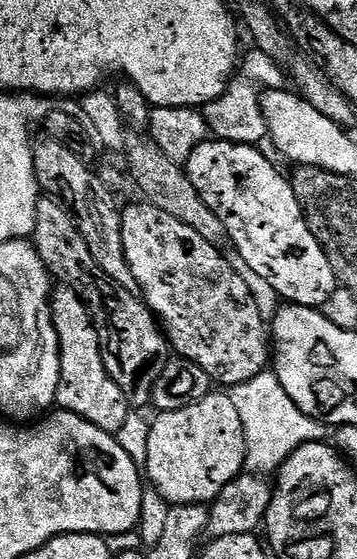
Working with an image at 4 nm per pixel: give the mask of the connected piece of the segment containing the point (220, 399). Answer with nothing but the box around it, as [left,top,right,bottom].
[144,392,245,506]

